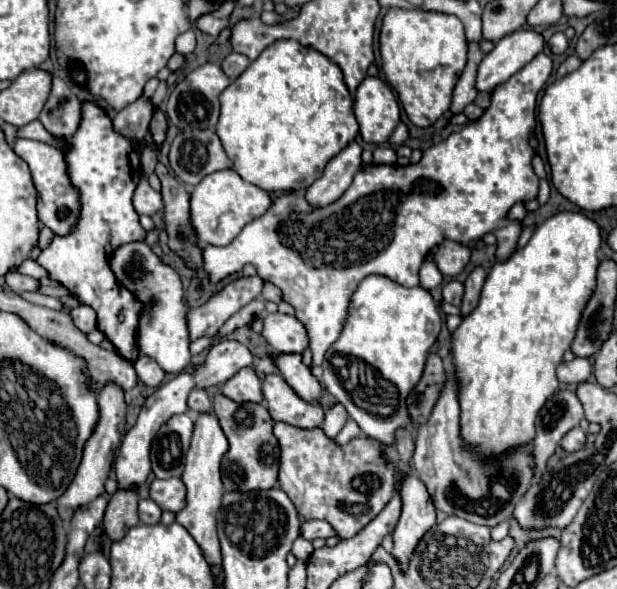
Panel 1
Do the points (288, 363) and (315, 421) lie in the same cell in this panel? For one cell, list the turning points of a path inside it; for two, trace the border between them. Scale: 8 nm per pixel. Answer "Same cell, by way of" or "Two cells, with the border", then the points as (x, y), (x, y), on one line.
Two cells, with the border (279, 373), (282, 373), (284, 380), (286, 380), (286, 382), (298, 393), (298, 396), (301, 396), (304, 400), (307, 400), (311, 403), (320, 401)

